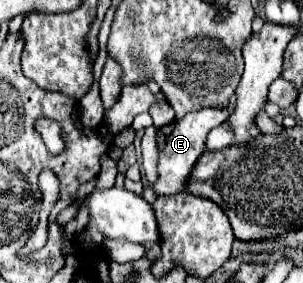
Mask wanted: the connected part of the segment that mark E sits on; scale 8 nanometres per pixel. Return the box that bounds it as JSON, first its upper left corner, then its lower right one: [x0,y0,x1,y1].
[153,108,229,196]

